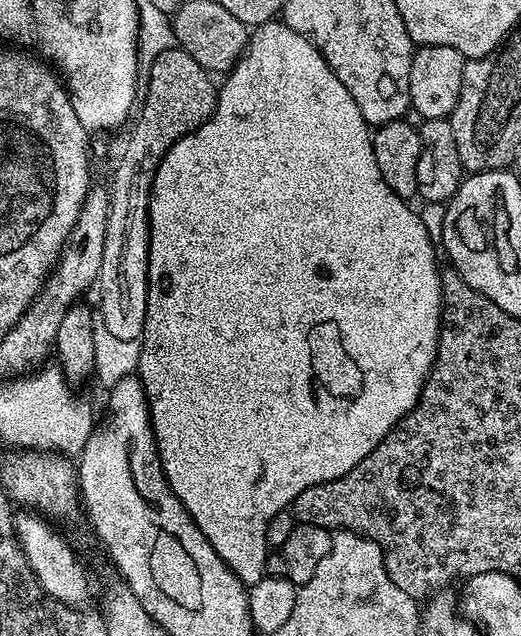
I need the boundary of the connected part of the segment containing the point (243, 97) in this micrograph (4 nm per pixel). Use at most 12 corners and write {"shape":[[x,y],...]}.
{"shape":[[261,23],[160,158],[136,371],[246,585],[416,407],[437,248]]}

